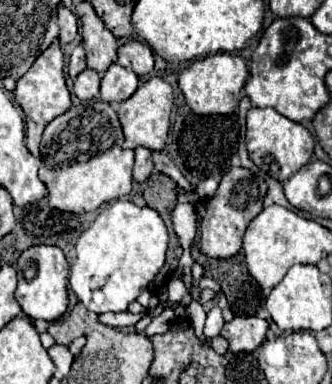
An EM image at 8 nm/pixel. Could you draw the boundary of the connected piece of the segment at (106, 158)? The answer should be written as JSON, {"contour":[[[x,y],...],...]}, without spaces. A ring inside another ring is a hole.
{"contour":[[[100,99],[82,101],[80,105],[74,105],[64,115],[50,121],[44,129],[42,143],[40,143],[42,165],[38,171],[40,181],[48,189],[50,207],[68,211],[68,213],[88,213],[88,211],[96,211],[106,201],[114,201],[114,199],[130,195],[134,151],[122,149],[122,143],[124,143],[124,135],[122,135],[122,127],[116,117],[116,111],[112,109],[112,105],[108,105]]]}

